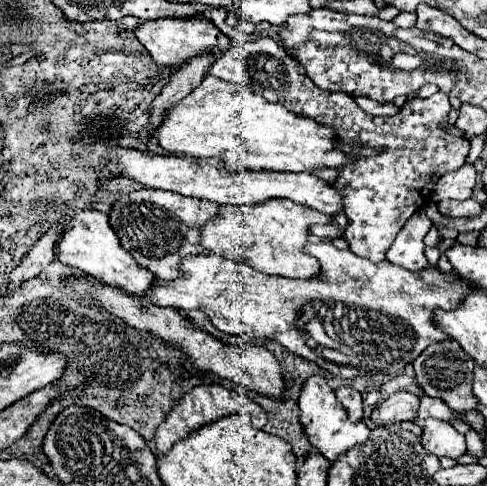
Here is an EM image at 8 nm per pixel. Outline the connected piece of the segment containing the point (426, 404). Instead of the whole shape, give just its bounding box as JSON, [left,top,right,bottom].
[417,395,465,423]

